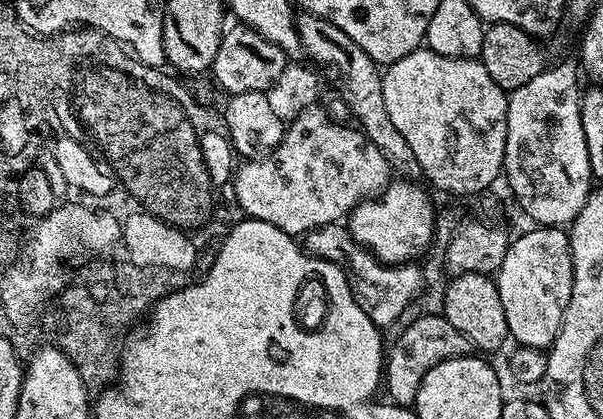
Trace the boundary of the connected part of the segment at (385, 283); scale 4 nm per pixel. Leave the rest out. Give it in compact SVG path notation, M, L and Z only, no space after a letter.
M342 222L307 230L304 249L313 257L336 264L336 268L344 272L360 308L368 312L368 320L372 320L379 328L392 325L413 304L414 297L422 290L422 274L417 270L417 265L387 266L375 254L364 249Z

